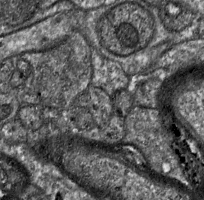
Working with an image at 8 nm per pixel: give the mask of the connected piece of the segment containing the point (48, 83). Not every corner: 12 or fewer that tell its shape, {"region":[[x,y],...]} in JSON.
{"region":[[78,30],[25,52],[42,106],[73,106],[91,85],[91,46]]}

